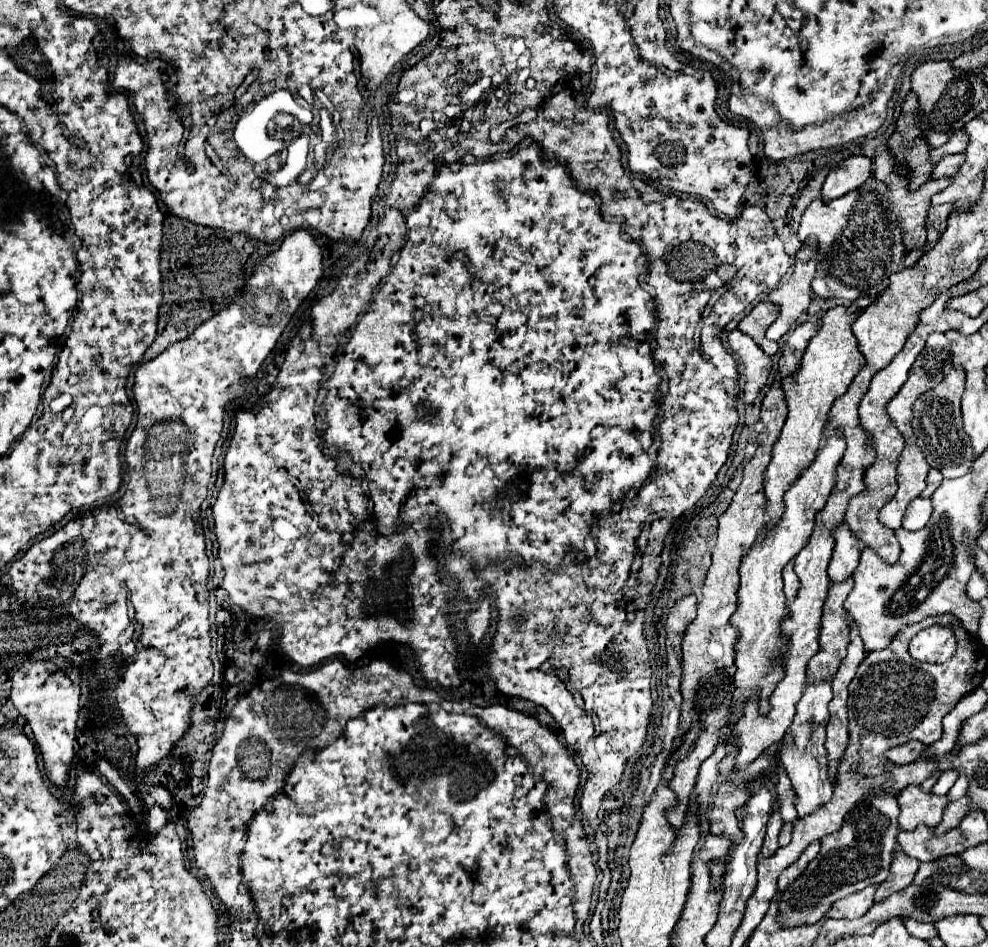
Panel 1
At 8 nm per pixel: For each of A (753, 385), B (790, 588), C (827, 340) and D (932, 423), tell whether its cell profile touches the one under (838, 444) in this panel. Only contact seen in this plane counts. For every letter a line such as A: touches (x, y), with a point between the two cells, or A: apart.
A: apart
B: touches (782, 580)
C: touches (795, 480)
D: apart

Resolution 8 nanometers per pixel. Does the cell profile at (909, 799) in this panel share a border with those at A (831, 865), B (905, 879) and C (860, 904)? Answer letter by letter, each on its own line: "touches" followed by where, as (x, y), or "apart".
A: touches (899, 812)
B: apart
C: apart

